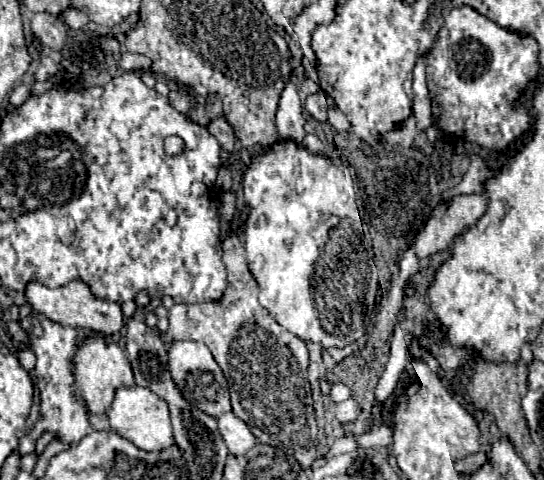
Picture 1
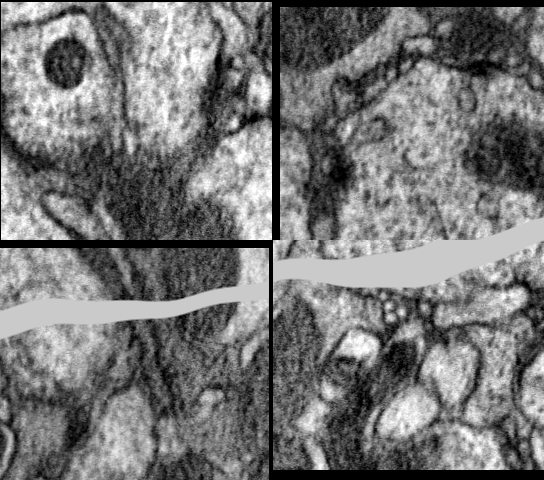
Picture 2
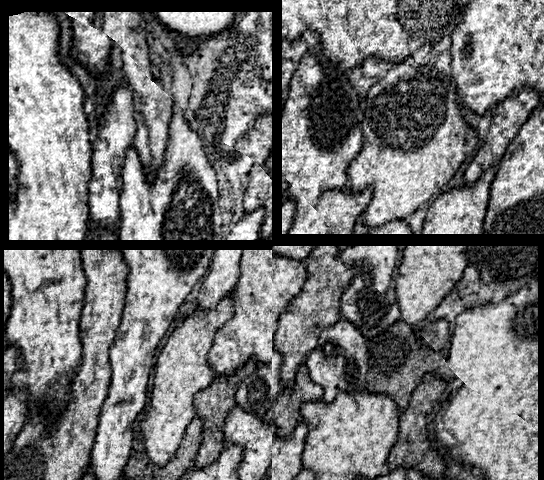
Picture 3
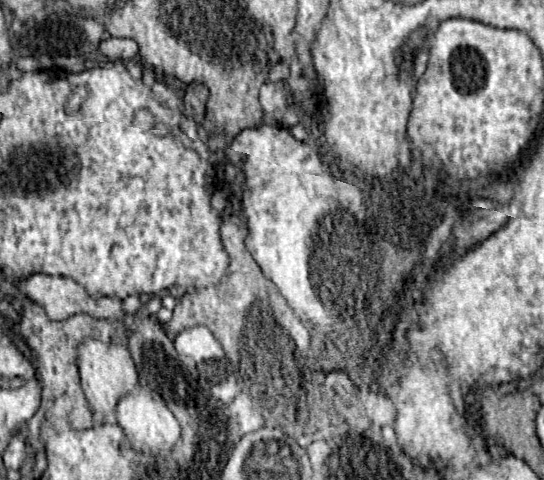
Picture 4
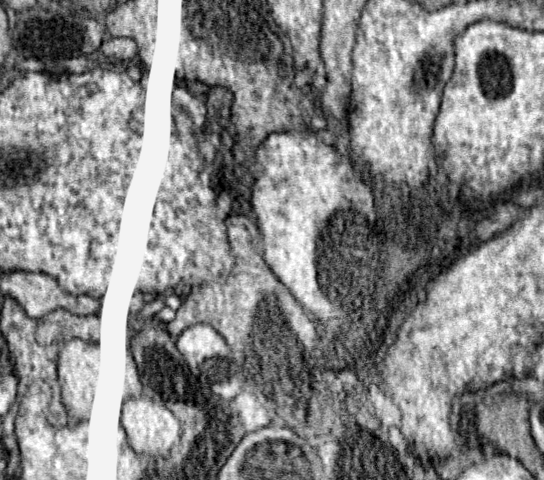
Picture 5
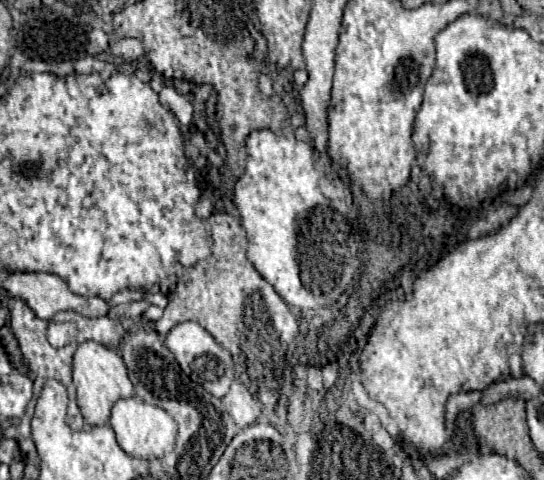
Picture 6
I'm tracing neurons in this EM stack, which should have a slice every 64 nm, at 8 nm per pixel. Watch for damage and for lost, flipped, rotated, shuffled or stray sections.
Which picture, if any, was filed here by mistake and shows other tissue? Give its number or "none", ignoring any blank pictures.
3

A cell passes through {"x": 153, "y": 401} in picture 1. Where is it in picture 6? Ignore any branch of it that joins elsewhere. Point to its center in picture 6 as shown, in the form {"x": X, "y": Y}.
{"x": 145, "y": 432}

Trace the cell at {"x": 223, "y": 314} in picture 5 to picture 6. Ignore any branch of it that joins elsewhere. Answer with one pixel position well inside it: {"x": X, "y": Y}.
{"x": 229, "y": 297}

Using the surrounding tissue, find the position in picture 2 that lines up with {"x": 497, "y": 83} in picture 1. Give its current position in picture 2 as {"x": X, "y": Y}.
{"x": 40, "y": 87}

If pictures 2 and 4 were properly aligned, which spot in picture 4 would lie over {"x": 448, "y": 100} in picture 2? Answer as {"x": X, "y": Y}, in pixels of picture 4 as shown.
{"x": 90, "y": 104}

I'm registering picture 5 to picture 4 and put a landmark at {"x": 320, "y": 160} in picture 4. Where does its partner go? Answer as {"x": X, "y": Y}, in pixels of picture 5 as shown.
{"x": 351, "y": 165}

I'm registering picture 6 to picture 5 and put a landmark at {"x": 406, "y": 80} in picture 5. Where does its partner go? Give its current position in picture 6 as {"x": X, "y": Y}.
{"x": 387, "y": 78}

